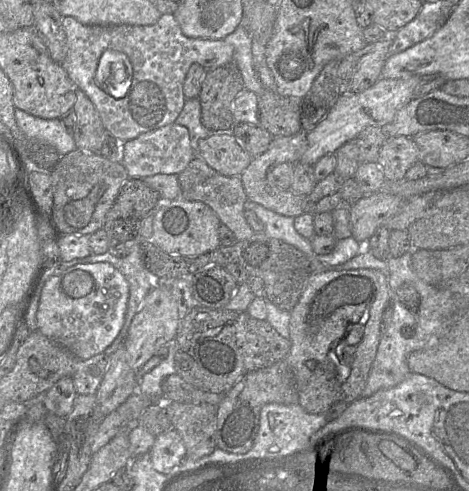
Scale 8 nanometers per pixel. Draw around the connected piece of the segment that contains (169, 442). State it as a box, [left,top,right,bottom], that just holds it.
[148,429,186,475]

